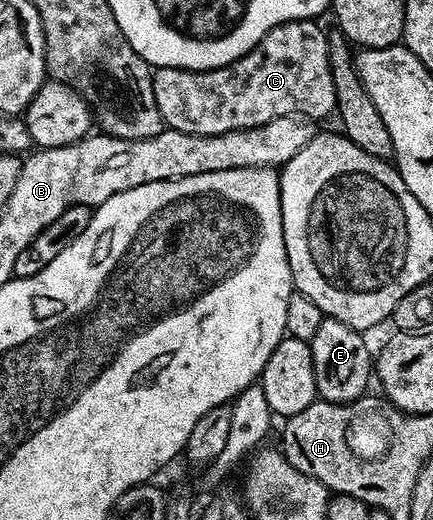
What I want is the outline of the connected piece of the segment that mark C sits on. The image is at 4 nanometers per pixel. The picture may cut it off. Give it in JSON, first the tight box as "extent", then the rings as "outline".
{"extent":[153,20,336,136],"outline":[[[290,20],[265,34],[249,54],[237,58],[220,68],[206,68],[198,72],[188,68],[155,68],[153,98],[157,98],[157,110],[164,125],[170,131],[194,136],[229,134],[233,130],[245,130],[265,126],[273,118],[302,114],[316,121],[323,120],[336,111],[333,74],[329,66],[327,49],[328,33],[318,28],[315,20]]]}

